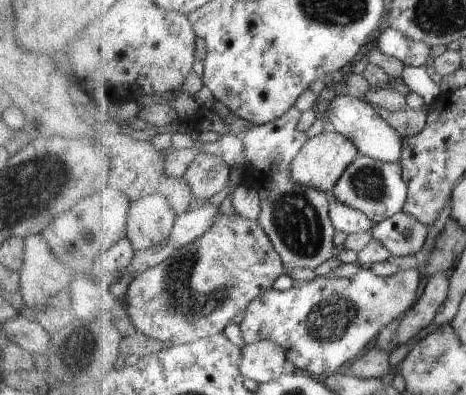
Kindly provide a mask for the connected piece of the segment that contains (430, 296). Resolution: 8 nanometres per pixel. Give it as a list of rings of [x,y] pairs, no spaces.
[[[442,271],[428,280],[421,298],[412,306],[392,334],[395,346],[407,342],[434,322],[439,307],[447,298],[449,285],[449,272]]]

